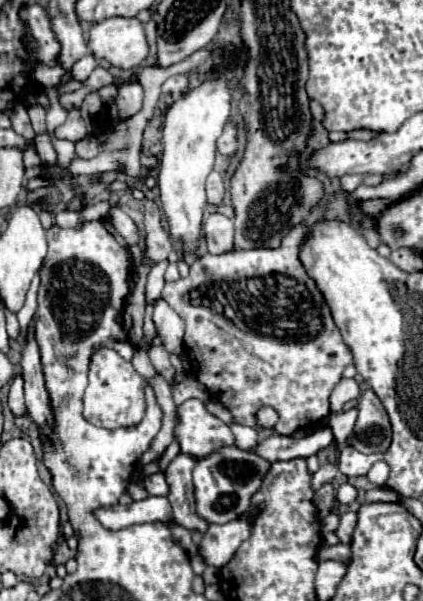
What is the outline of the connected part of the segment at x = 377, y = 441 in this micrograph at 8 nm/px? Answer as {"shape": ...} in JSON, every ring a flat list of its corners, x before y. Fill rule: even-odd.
{"shape":[[372,390,362,392,358,398,358,420,348,444,362,454,372,454,386,452,390,440,390,420,380,398]]}

